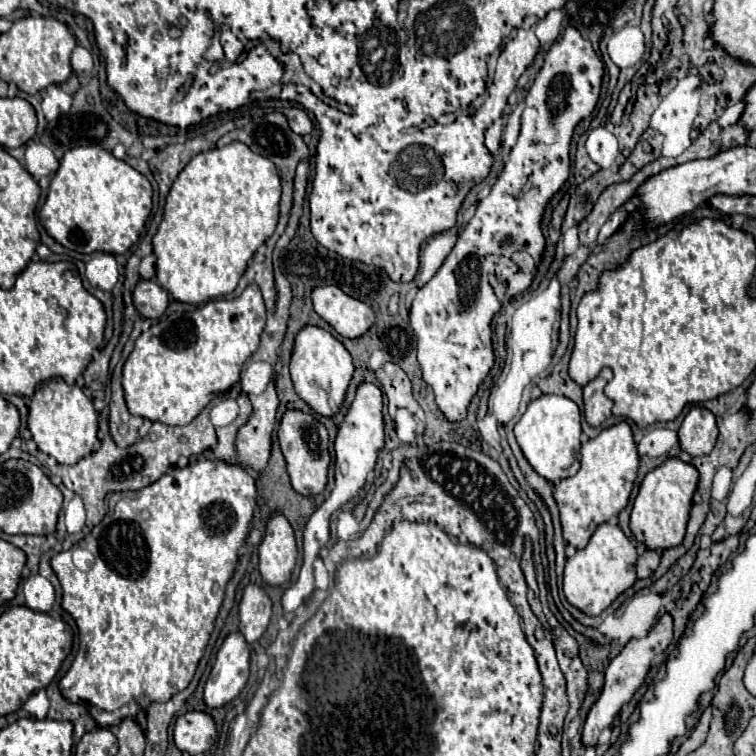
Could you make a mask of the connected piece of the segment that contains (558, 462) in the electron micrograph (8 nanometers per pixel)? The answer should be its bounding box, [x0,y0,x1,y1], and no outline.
[514,395,582,483]

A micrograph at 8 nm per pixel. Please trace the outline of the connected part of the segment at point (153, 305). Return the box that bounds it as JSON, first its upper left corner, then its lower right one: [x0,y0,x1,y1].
[132,279,168,319]

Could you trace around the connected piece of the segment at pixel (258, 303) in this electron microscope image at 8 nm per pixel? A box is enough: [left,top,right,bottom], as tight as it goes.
[122,283,266,425]

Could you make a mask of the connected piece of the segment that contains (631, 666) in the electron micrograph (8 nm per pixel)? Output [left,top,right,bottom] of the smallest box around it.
[582,613,672,747]

